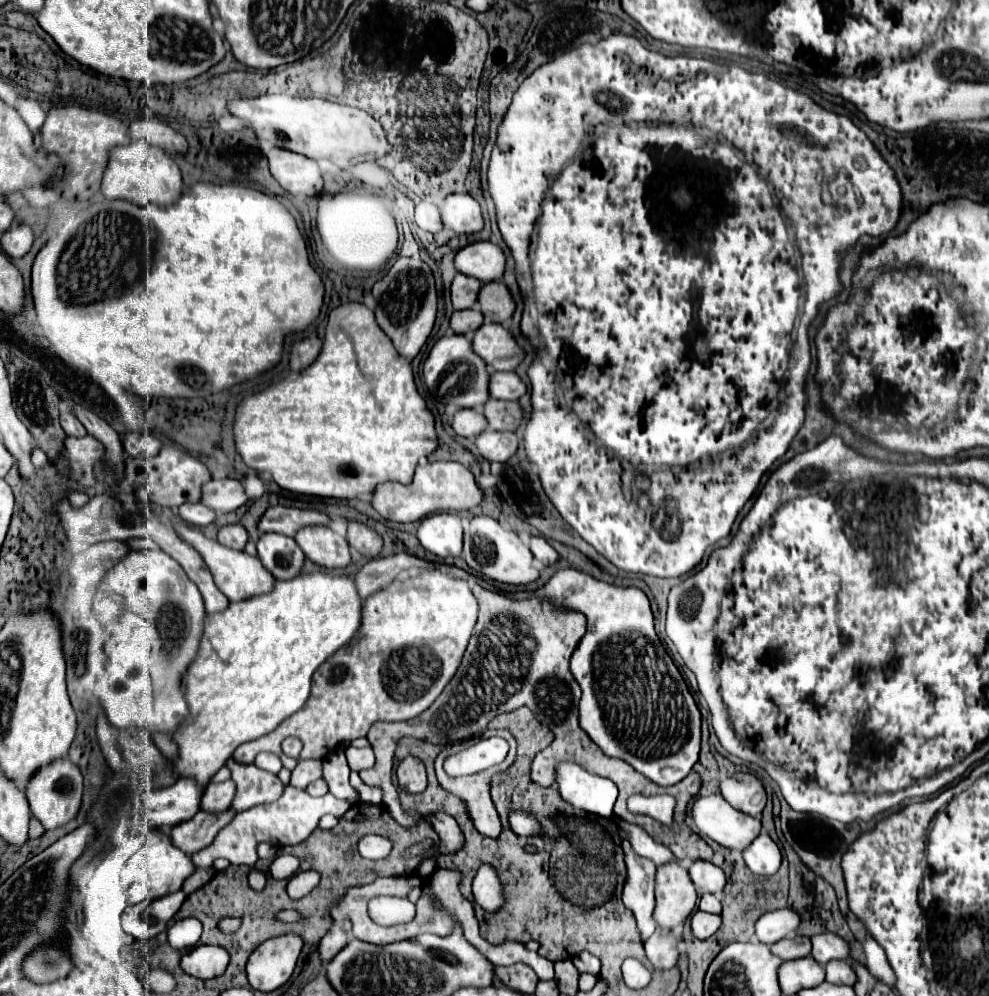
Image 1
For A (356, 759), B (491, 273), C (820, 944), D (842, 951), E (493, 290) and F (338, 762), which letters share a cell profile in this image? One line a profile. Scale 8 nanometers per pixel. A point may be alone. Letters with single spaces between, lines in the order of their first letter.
A
B
C D
E
F

